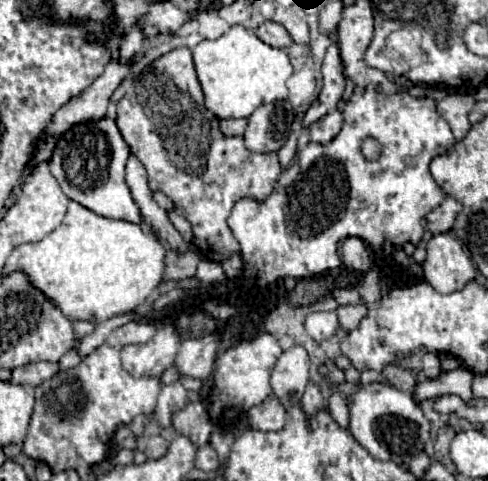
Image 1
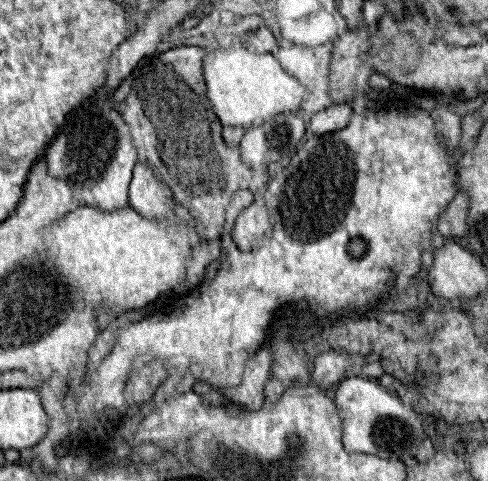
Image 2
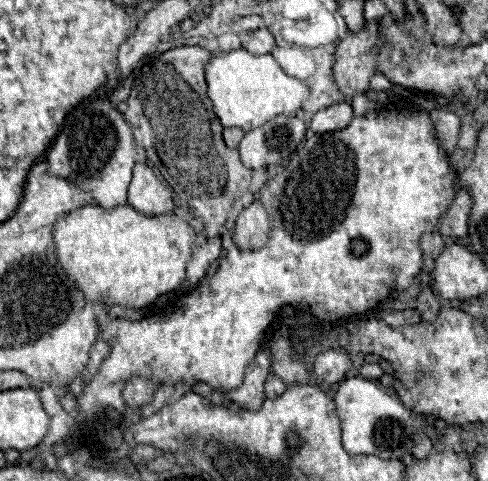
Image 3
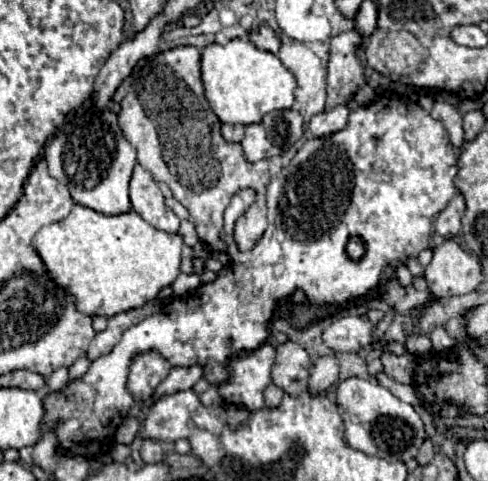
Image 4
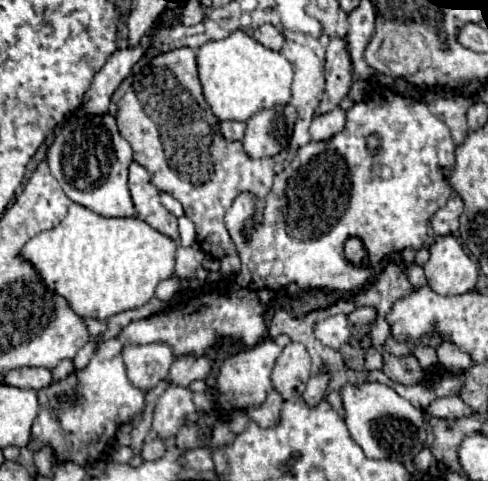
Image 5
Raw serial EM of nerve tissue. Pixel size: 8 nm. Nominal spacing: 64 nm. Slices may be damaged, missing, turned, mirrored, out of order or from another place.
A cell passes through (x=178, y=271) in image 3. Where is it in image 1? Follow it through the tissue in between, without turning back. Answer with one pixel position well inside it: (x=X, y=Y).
(x=94, y=268)

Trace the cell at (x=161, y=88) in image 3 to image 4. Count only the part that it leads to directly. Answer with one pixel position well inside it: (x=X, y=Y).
(x=178, y=138)

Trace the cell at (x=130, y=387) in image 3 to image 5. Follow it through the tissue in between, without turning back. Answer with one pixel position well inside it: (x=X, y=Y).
(x=146, y=366)

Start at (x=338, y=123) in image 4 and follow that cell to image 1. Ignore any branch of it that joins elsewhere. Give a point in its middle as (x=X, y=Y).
(x=324, y=130)

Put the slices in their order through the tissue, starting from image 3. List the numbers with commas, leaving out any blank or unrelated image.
3, 2, 4, 5, 1

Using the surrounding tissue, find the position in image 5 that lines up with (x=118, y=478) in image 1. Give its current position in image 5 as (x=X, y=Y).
(x=118, y=478)

